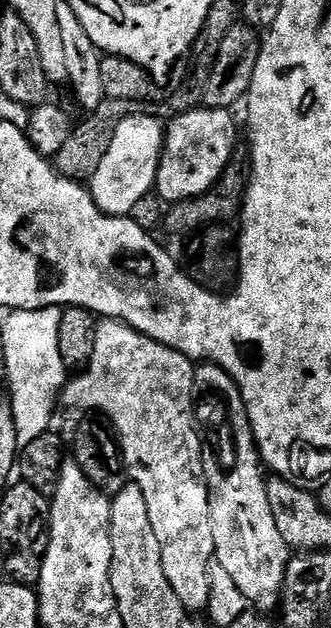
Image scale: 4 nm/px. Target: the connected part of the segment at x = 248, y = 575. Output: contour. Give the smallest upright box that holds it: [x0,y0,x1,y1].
[193,364,291,611]

